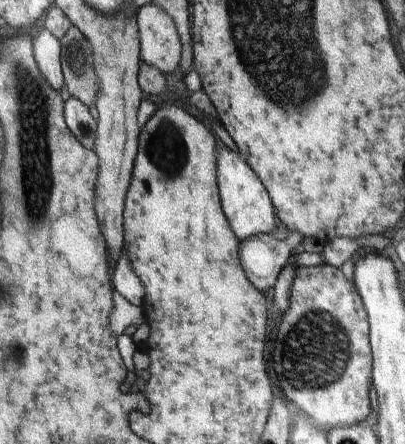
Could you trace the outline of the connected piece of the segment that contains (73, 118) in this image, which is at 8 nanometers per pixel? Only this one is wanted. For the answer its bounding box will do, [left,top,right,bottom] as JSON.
[64,97,96,151]

